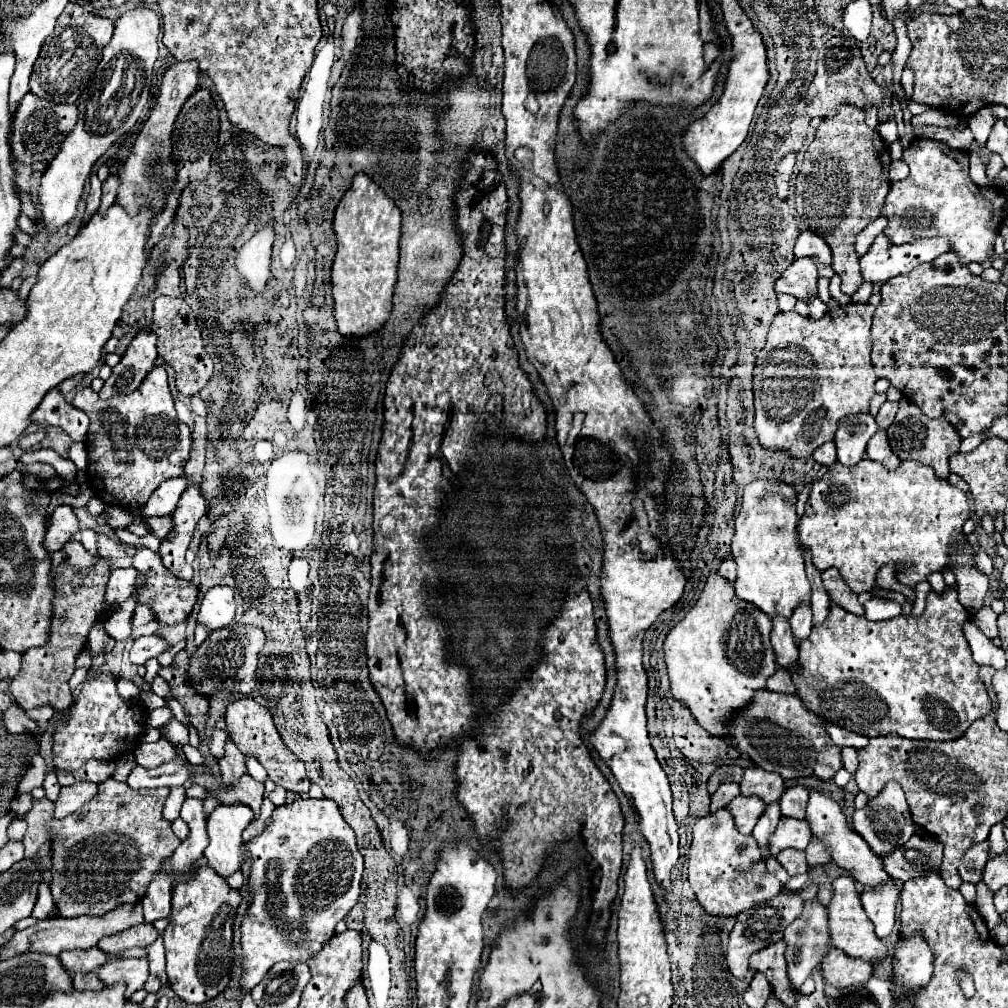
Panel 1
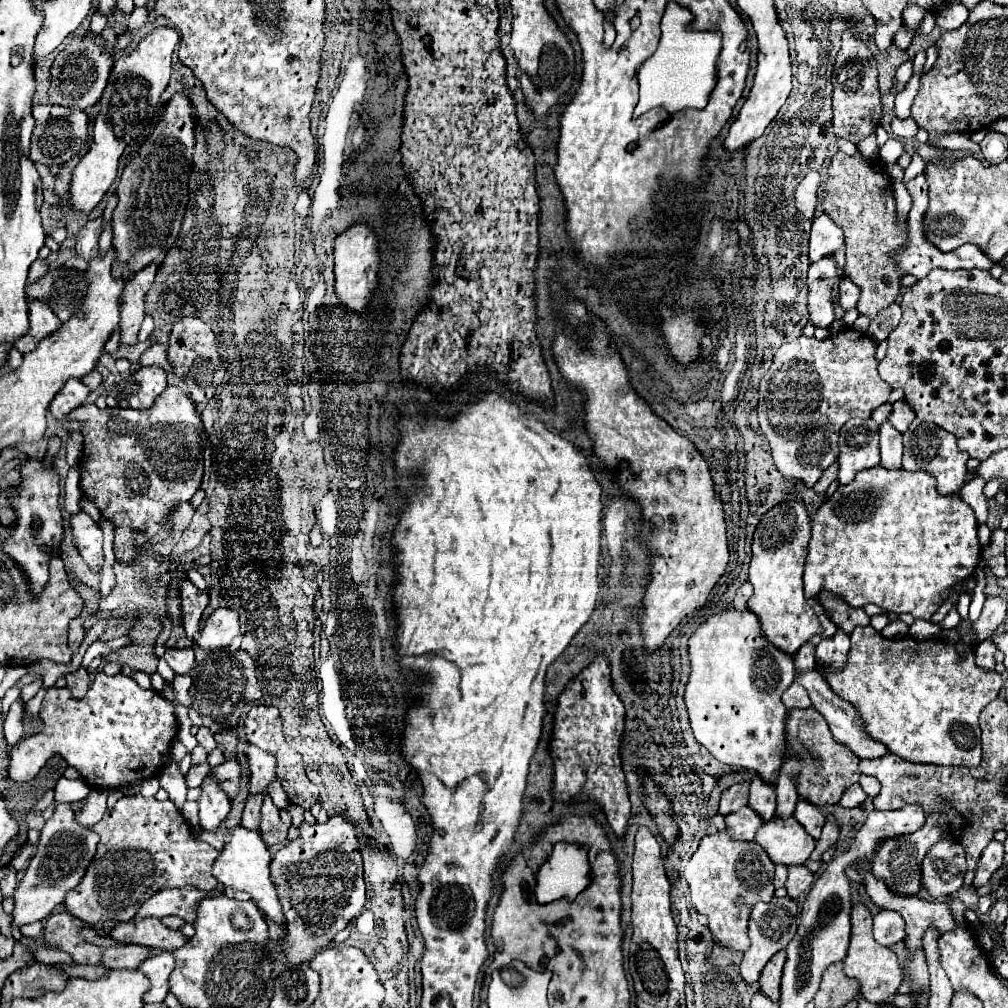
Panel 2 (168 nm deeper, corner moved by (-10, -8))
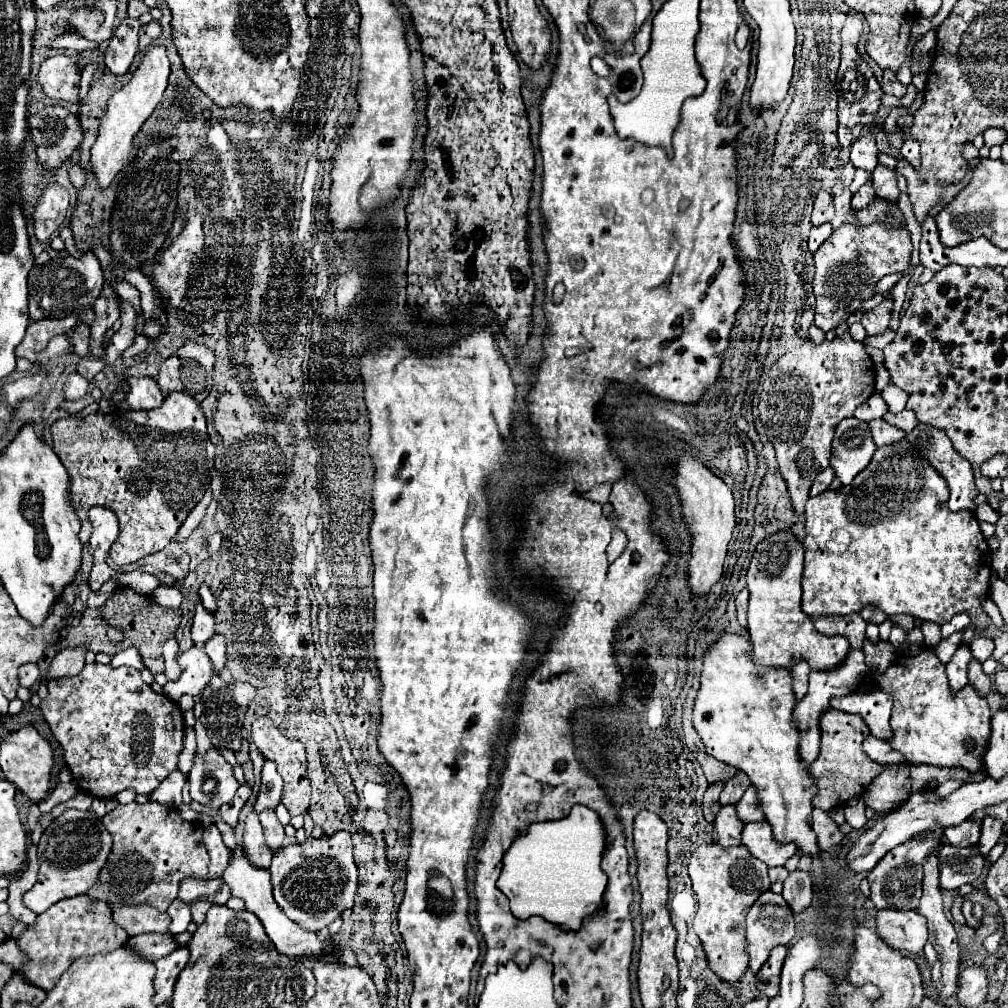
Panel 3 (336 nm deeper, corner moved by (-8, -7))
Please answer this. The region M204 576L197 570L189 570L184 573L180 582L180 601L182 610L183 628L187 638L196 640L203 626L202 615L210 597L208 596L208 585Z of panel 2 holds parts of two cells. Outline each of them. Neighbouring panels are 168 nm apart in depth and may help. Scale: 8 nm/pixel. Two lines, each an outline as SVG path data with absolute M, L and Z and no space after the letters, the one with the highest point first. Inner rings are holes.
M191 569L188 572L184 573L184 577L186 579L189 579L189 581L191 581L191 583L193 583L193 585L195 585L197 589L200 589L203 592L208 591L208 585L203 578L204 576L199 573L199 571Z
M183 577L180 582L180 599L183 628L187 638L195 641L203 626L201 618L209 605L210 597L207 592L197 589L189 579Z

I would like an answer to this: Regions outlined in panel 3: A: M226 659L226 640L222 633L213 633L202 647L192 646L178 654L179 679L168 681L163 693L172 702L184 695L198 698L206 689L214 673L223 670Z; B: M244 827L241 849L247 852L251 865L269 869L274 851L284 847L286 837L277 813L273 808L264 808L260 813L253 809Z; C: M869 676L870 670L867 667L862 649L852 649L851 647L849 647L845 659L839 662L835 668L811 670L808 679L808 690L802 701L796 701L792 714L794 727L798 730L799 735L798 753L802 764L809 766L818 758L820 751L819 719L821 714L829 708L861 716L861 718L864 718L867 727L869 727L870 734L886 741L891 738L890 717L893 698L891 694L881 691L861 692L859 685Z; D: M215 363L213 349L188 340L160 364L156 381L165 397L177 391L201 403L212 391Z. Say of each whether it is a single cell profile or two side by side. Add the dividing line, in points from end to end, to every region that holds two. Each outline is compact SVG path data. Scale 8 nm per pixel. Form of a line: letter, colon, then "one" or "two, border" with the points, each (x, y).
A: two, border (202, 647), (202, 651), (207, 655), (215, 671)
B: two, border (260, 813), (258, 817), (264, 840), (274, 850)
C: two, border (858, 690), (856, 689), (844, 695), (833, 696), (829, 700), (830, 707)
D: one

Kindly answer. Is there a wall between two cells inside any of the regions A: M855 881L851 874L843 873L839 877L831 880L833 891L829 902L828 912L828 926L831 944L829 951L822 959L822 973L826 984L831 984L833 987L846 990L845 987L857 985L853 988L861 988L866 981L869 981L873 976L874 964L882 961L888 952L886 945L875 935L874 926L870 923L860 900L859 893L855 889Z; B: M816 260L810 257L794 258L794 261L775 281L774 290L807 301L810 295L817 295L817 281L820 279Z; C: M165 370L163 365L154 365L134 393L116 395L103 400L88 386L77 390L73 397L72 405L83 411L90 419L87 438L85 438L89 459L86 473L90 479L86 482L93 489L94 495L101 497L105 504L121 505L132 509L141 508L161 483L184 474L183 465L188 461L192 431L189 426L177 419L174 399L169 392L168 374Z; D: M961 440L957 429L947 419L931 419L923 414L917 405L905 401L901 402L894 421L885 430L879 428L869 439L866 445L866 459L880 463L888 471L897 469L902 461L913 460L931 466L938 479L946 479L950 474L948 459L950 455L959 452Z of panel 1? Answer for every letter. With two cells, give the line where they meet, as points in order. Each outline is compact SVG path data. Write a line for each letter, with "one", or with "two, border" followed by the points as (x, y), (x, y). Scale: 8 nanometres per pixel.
A: two, border (831, 946), (837, 947), (850, 956), (864, 958), (874, 963)
B: one
C: one
D: two, border (885, 430), (890, 449), (902, 460)

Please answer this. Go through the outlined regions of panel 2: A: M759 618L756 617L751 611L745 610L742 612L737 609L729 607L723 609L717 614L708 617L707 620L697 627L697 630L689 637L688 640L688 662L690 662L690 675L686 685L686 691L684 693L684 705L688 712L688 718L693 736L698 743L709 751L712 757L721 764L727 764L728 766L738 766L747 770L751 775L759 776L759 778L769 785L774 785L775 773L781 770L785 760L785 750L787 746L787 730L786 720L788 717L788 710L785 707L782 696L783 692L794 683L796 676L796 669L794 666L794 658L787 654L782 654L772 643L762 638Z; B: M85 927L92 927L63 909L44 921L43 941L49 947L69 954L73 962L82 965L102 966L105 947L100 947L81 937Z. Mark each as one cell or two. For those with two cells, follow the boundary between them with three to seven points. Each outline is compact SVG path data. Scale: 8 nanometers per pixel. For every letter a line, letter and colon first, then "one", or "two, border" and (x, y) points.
A: one
B: one

